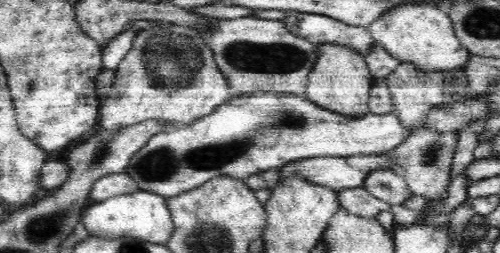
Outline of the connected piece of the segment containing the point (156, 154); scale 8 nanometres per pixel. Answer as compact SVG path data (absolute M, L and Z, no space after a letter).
M261 91L243 93L232 96L229 102L204 118L187 125L168 127L165 131L153 135L145 146L133 155L124 172L133 178L140 190L169 198L193 190L218 175L244 179L263 170L281 167L291 160L388 152L403 144L413 134L413 129L403 126L399 117L393 112L383 115L369 113L365 117L342 117L341 114L330 113L329 110L314 105L302 95Z

